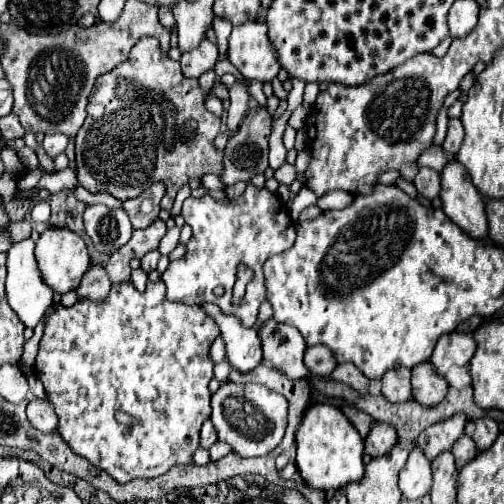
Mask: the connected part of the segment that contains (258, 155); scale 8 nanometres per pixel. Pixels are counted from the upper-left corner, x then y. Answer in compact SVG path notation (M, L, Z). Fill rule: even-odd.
M257 107L255 111L249 111L245 121L241 123L239 131L229 139L225 151L225 173L223 173L223 183L225 185L235 185L239 181L251 181L251 177L263 173L269 165L267 165L267 153L269 153L269 137L273 133L273 125L271 125L271 115L267 113L267 109Z

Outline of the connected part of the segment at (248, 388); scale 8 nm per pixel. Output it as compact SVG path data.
M225 381L211 397L211 417L217 441L231 445L231 451L241 457L269 455L283 439L287 425L287 401L283 395L269 391L263 385L237 385Z

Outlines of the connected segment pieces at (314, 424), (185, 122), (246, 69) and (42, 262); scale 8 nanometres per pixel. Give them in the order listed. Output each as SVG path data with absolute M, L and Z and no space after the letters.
M331 403L311 405L295 433L297 471L315 489L341 489L363 477L363 439L345 419L339 407Z
M143 37L143 39L139 39L139 41L135 43L135 47L131 49L127 61L119 63L115 69L111 69L109 73L103 73L103 75L95 81L95 87L93 87L93 91L91 91L91 95L89 95L87 119L85 119L83 127L79 129L79 133L77 133L77 137L75 137L75 157L77 157L77 179L79 179L79 185L83 185L83 187L85 187L87 191L91 191L91 193L105 191L105 193L113 195L113 197L119 199L119 201L127 201L127 199L135 199L135 197L143 195L143 191L147 191L153 183L163 181L165 187L167 187L167 191L165 191L161 209L171 211L173 199L175 199L177 191L179 191L183 185L187 185L191 179L203 179L203 175L207 175L207 173L217 175L217 155L219 155L219 153L223 155L223 151L219 151L219 149L213 145L213 141L215 141L215 137L221 133L221 131L219 131L219 125L221 125L221 119L215 117L215 115L211 115L211 113L207 111L207 107L205 107L205 93L201 91L199 81L197 81L197 79L187 79L187 77L183 77L179 63L173 63L173 61L167 57L167 53L161 51L159 39L155 39L155 37Z
M247 21L233 27L227 57L249 81L273 81L281 69L275 47L267 35L267 25L259 21Z
M49 227L45 233L41 233L39 241L37 241L37 247L35 247L35 257L37 257L37 265L39 265L39 271L43 275L43 281L55 291L55 293L69 293L69 291L75 291L83 279L83 275L89 271L91 267L91 259L89 259L89 253L87 253L87 247L85 247L85 241L67 231L67 229L55 229L55 227Z

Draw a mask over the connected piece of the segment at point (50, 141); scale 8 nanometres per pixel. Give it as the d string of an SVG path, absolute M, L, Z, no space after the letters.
M49 135L49 137L43 139L43 149L49 157L57 157L65 151L67 143L69 143L67 135Z

